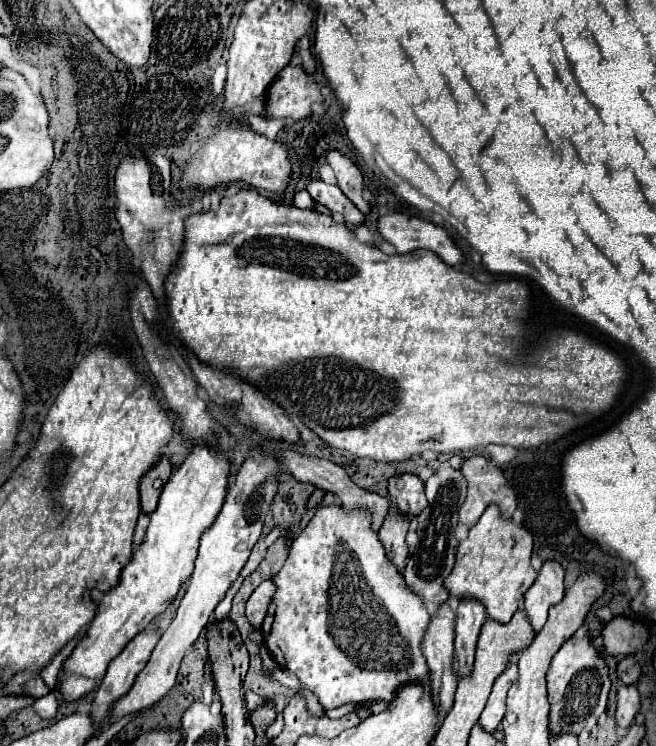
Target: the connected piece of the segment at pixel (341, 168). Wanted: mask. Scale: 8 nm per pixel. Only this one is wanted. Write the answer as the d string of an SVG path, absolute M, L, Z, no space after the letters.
M330 151L328 153L328 163L330 167L334 169L336 177L338 177L338 187L342 189L342 193L364 213L368 215L370 213L370 205L364 201L362 197L362 175L360 171L356 169L356 165L344 157L342 153L338 151Z

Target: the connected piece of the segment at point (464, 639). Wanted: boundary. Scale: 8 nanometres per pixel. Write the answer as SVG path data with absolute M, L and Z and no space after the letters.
M462 597L456 609L456 643L454 643L454 657L458 675L468 675L474 665L474 651L478 643L480 627L486 621L486 609L478 599Z

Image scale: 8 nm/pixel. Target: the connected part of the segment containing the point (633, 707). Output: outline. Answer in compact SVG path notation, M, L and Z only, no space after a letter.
M622 685L618 689L618 709L616 709L616 723L628 729L634 723L636 713L640 711L640 693L634 685Z

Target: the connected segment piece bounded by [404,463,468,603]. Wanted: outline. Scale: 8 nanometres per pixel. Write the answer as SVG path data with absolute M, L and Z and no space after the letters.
M444 463L426 481L428 507L422 509L418 517L418 545L408 559L408 565L404 569L404 579L416 595L432 603L446 603L450 597L448 589L444 587L444 579L452 573L452 567L456 561L458 539L454 531L458 527L458 511L466 499L466 489L468 489L468 483L460 473L460 469L452 469L448 463Z

